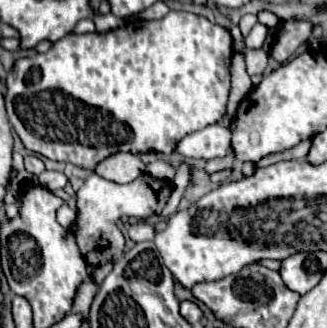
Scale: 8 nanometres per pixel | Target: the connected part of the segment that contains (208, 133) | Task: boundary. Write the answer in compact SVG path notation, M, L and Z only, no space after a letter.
M210 124L178 142L178 152L184 158L224 158L230 152L230 130L222 124Z

